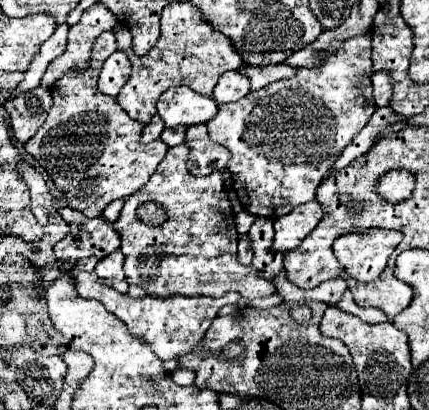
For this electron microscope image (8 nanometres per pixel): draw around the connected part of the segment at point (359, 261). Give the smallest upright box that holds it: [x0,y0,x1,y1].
[333,230,403,282]

